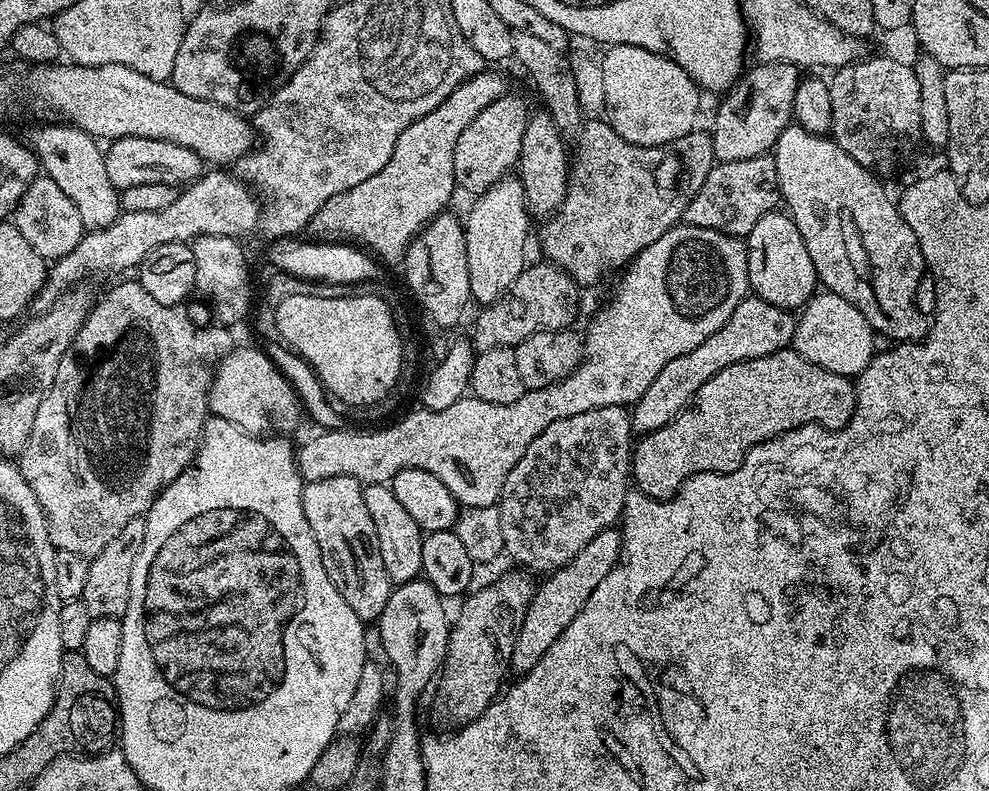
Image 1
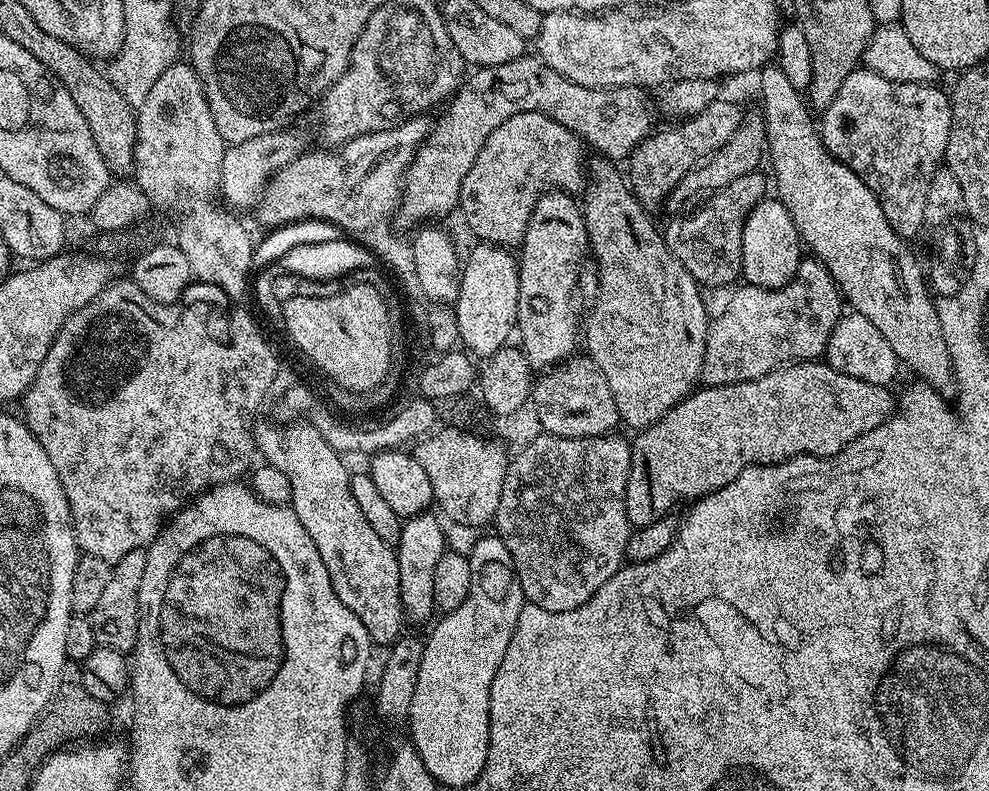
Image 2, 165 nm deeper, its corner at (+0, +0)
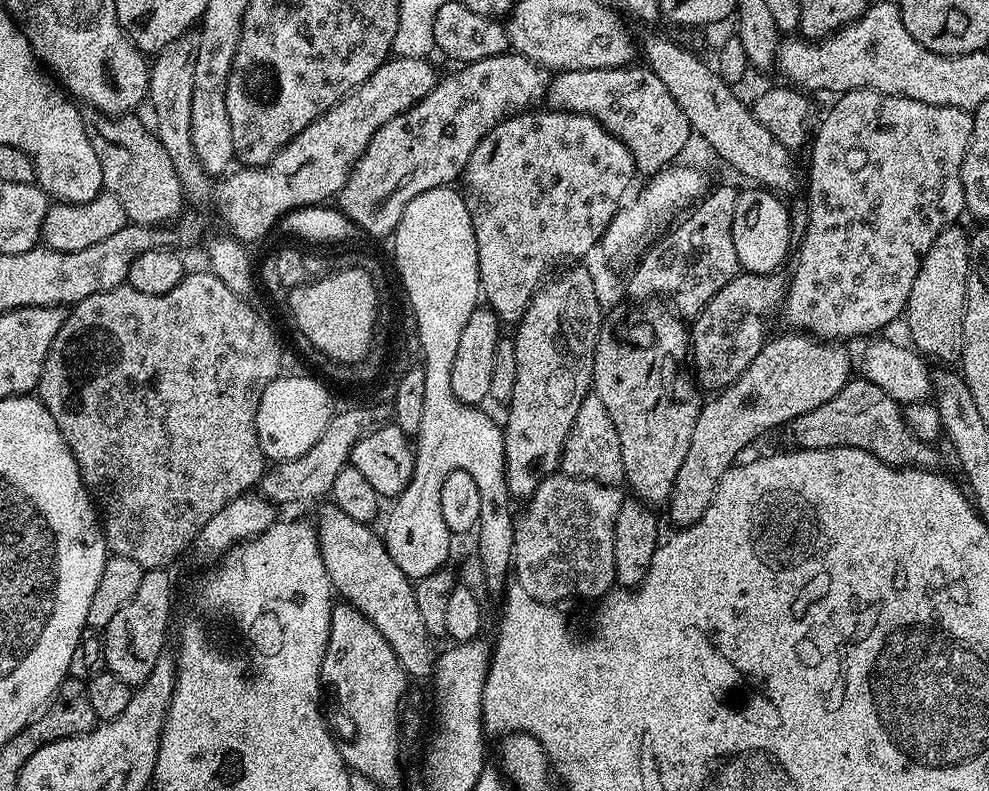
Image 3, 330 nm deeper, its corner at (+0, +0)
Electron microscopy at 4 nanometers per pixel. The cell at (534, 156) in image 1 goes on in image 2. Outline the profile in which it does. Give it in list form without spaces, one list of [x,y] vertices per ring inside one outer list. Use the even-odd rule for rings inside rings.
[[[559,190],[545,192],[538,198],[526,226],[524,241],[518,246],[518,314],[516,328],[520,332],[519,347],[523,348],[528,365],[533,370],[551,370],[564,363],[577,351],[582,336],[582,320],[576,317],[580,268],[586,263],[590,252],[588,231],[584,225],[584,214],[579,203],[571,195]]]

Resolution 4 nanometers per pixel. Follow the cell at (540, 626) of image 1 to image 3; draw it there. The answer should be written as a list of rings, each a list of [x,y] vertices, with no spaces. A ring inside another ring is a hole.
[[[795,330],[787,334],[768,338],[745,372],[701,407],[694,434],[690,434],[690,450],[682,458],[682,470],[674,478],[666,505],[677,529],[687,530],[708,512],[722,474],[737,463],[736,455],[743,448],[750,447],[763,432],[791,425],[794,418],[815,410],[822,402],[830,402],[848,384],[853,375],[852,360],[843,343],[819,340]]]

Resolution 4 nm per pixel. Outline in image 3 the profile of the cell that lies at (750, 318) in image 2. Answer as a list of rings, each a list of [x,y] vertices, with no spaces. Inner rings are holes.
[[[859,88],[858,90],[850,90],[835,97],[836,105],[829,110],[824,116],[824,121],[819,121],[818,127],[814,132],[814,139],[811,141],[810,149],[812,148],[812,161],[808,164],[808,194],[806,194],[806,201],[809,206],[809,225],[806,226],[805,236],[801,239],[799,247],[795,249],[794,260],[796,256],[796,265],[792,268],[792,276],[787,281],[787,292],[784,295],[782,303],[782,315],[784,320],[789,325],[789,329],[797,332],[803,332],[810,336],[816,336],[819,340],[826,340],[829,342],[849,342],[855,336],[864,336],[867,332],[876,332],[879,328],[884,328],[887,324],[892,324],[896,319],[905,315],[908,299],[910,298],[910,286],[914,286],[914,278],[918,278],[918,270],[922,258],[926,254],[926,250],[930,250],[930,246],[934,246],[934,238],[938,238],[938,234],[942,234],[944,228],[951,228],[957,223],[956,220],[961,215],[965,215],[966,209],[964,206],[964,191],[962,190],[962,162],[966,158],[966,150],[970,142],[970,134],[972,133],[972,117],[965,109],[951,108],[950,106],[930,106],[926,102],[914,102],[910,98],[902,98],[901,96],[891,96],[885,92],[875,92],[869,88]]]

